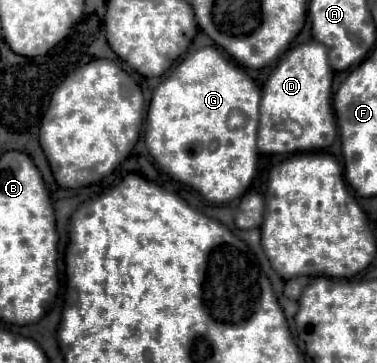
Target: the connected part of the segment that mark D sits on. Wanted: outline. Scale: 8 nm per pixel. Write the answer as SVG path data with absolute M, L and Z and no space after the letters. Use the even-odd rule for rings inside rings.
M317 41L301 43L289 49L279 65L273 69L265 84L256 84L261 91L261 115L257 145L263 153L301 153L329 147L335 141L337 125L331 107L331 83L333 69L327 61L327 47ZM297 123L299 133L293 133L289 125Z

